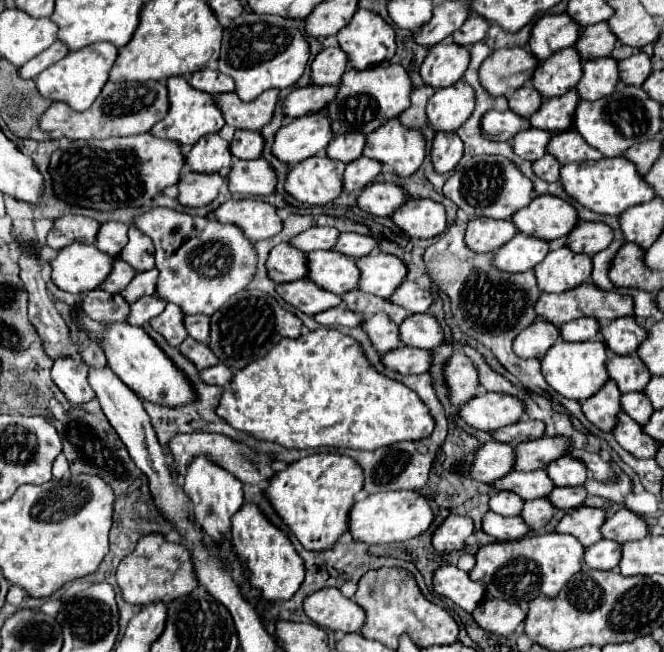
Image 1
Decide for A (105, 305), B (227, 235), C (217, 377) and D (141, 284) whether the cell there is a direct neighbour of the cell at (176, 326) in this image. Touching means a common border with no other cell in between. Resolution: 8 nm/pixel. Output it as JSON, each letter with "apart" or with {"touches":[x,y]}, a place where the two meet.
{"A":"apart","B":{"touches":[178,308]},"C":"apart","D":"apart"}

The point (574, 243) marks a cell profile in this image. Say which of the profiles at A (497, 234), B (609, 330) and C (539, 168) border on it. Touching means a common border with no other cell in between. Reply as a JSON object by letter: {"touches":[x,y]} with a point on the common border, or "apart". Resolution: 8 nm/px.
{"A":"apart","B":"apart","C":"apart"}

